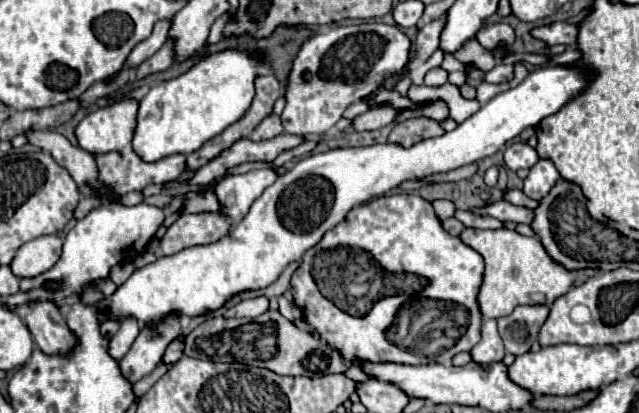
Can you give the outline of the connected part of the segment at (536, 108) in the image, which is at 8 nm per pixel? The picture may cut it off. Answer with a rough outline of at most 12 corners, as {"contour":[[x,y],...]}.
{"contour":[[544,66],[446,136],[302,158],[222,240],[118,286],[112,318],[266,288],[354,206],[496,154],[596,72]]}

